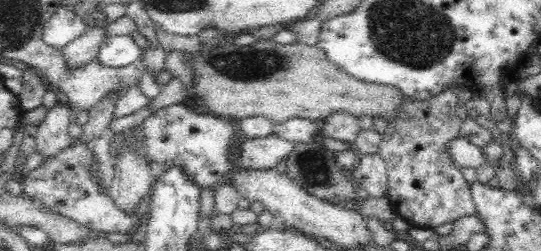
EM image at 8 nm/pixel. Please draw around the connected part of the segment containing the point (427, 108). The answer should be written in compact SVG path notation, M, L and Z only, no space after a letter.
M449 90L429 100L405 99L382 135L377 153L386 165L387 196L395 214L414 227L435 230L476 211L470 185L447 150L449 141L460 137L462 120L455 113L459 105L457 95Z

